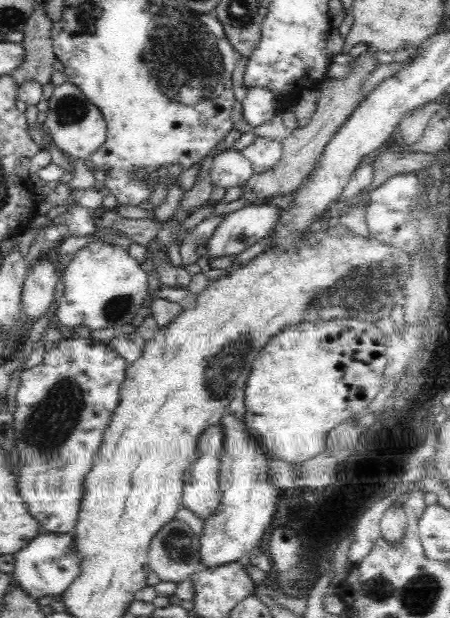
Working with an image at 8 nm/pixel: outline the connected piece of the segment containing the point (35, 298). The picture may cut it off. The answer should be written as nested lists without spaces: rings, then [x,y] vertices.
[[[44,256],[30,266],[21,290],[21,310],[30,323],[48,312],[58,280],[54,263]]]

